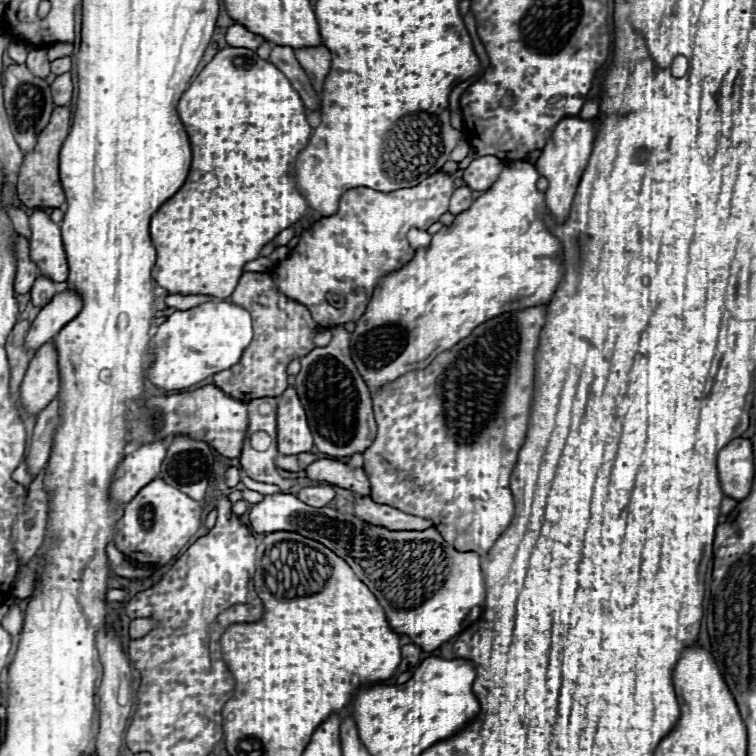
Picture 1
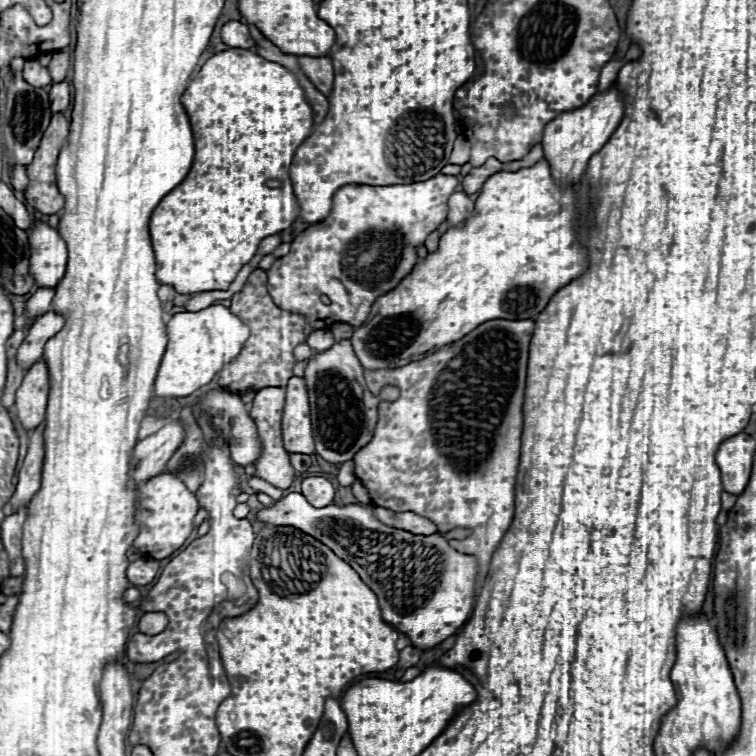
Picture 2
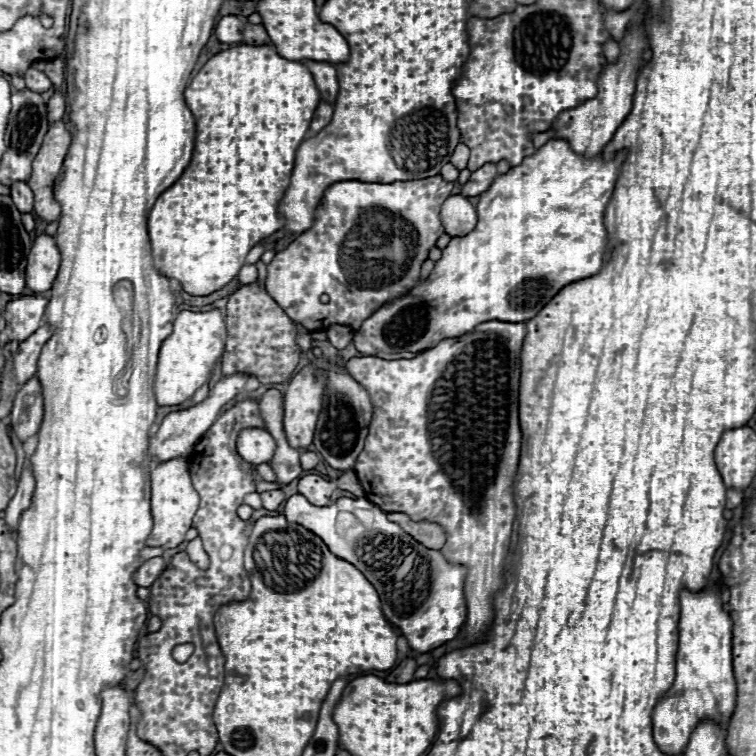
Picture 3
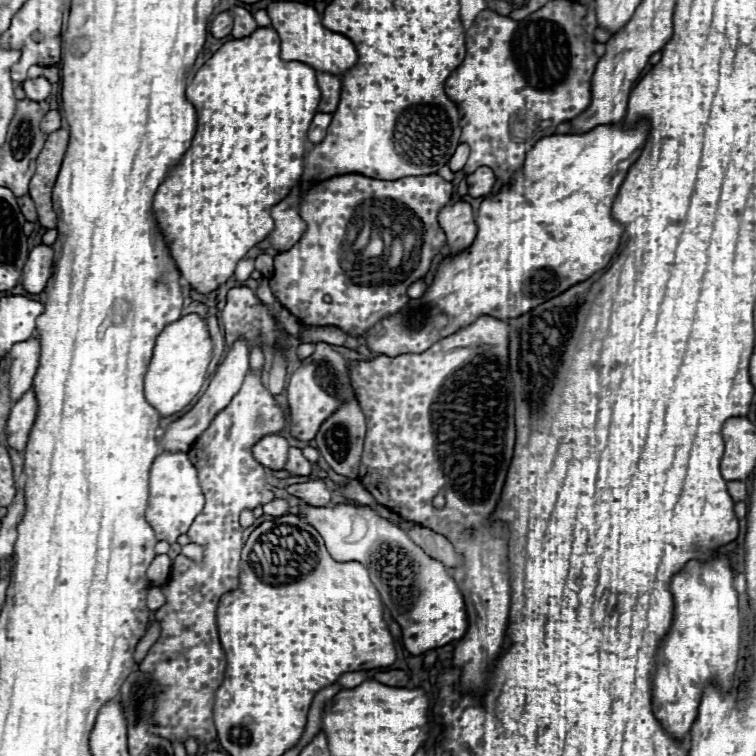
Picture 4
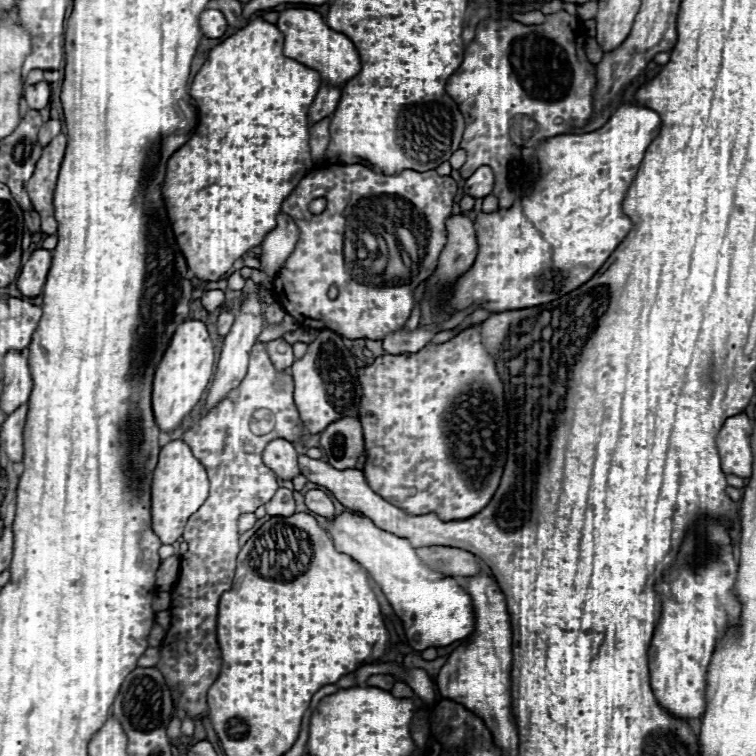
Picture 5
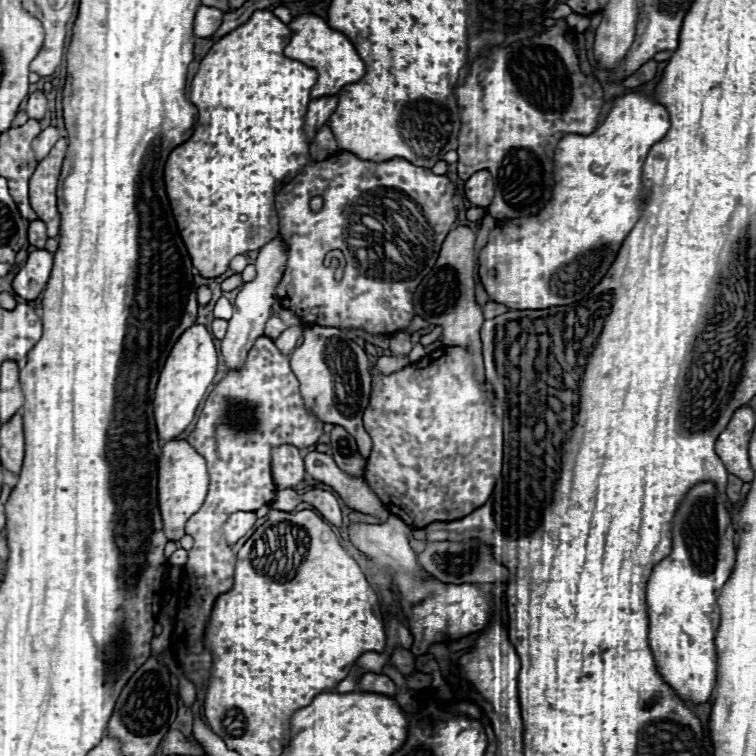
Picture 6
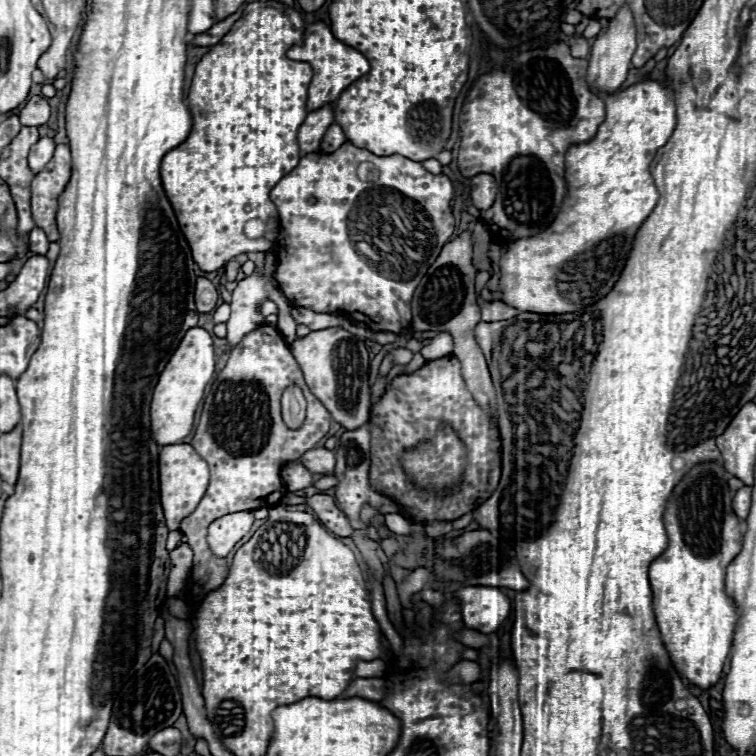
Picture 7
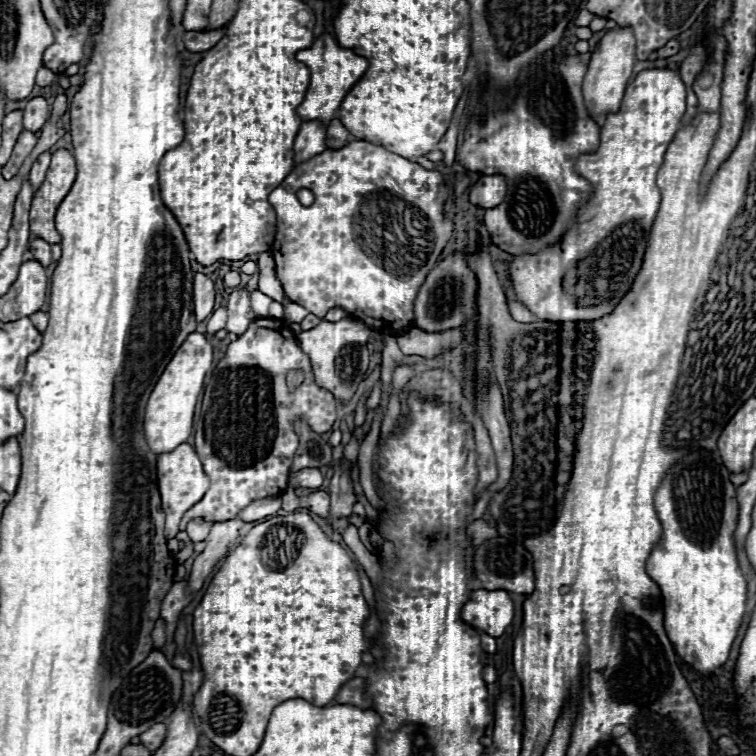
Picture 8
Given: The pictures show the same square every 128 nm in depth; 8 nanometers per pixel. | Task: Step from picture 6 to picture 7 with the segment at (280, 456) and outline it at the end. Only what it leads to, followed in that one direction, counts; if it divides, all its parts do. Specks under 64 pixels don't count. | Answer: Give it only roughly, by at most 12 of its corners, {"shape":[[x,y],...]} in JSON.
{"shape":[[300,462],[282,466],[282,480],[290,492],[308,488],[312,474]]}

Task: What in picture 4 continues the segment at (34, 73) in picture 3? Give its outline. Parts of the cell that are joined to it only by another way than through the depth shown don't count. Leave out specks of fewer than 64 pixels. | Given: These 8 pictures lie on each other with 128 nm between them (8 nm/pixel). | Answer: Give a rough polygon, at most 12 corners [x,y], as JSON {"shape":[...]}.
{"shape":[[42,76],[22,82],[26,98],[46,100],[50,82]]}

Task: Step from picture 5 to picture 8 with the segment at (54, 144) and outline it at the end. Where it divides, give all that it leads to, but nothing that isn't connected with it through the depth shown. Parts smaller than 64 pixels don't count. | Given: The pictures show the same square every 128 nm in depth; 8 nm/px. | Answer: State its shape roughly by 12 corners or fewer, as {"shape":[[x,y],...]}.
{"shape":[[70,150],[52,154],[46,180],[34,192],[30,230],[58,244],[54,214],[72,188]]}

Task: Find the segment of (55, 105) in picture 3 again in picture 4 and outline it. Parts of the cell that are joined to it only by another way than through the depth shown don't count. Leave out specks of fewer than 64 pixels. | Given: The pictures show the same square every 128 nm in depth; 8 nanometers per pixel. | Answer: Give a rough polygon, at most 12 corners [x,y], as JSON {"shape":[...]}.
{"shape":[[50,110],[42,120],[42,132],[60,128],[60,112]]}

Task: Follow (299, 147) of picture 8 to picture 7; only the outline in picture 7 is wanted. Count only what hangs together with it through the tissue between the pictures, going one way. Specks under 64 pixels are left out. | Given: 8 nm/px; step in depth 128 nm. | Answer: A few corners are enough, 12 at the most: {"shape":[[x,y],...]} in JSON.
{"shape":[[332,104],[312,110],[298,130],[302,154],[316,152],[334,122]]}

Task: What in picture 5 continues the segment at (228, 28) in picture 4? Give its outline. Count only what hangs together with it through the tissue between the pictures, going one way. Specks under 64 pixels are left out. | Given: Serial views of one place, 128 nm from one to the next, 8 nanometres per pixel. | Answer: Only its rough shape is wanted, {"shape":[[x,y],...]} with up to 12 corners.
{"shape":[[214,8],[202,12],[204,36],[220,38],[228,28],[224,14]]}

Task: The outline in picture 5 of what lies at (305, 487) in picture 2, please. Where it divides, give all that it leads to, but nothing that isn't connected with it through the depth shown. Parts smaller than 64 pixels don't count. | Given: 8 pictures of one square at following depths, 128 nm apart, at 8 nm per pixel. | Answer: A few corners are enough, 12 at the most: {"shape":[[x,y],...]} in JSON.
{"shape":[[308,490],[304,504],[324,518],[334,518],[334,504],[322,490]]}

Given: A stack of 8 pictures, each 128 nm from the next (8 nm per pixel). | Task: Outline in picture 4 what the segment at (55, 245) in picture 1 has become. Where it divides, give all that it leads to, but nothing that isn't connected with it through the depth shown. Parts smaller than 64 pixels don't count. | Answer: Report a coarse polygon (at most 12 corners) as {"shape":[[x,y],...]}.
{"shape":[[36,246],[22,272],[30,294],[40,294],[52,276],[54,250]]}

